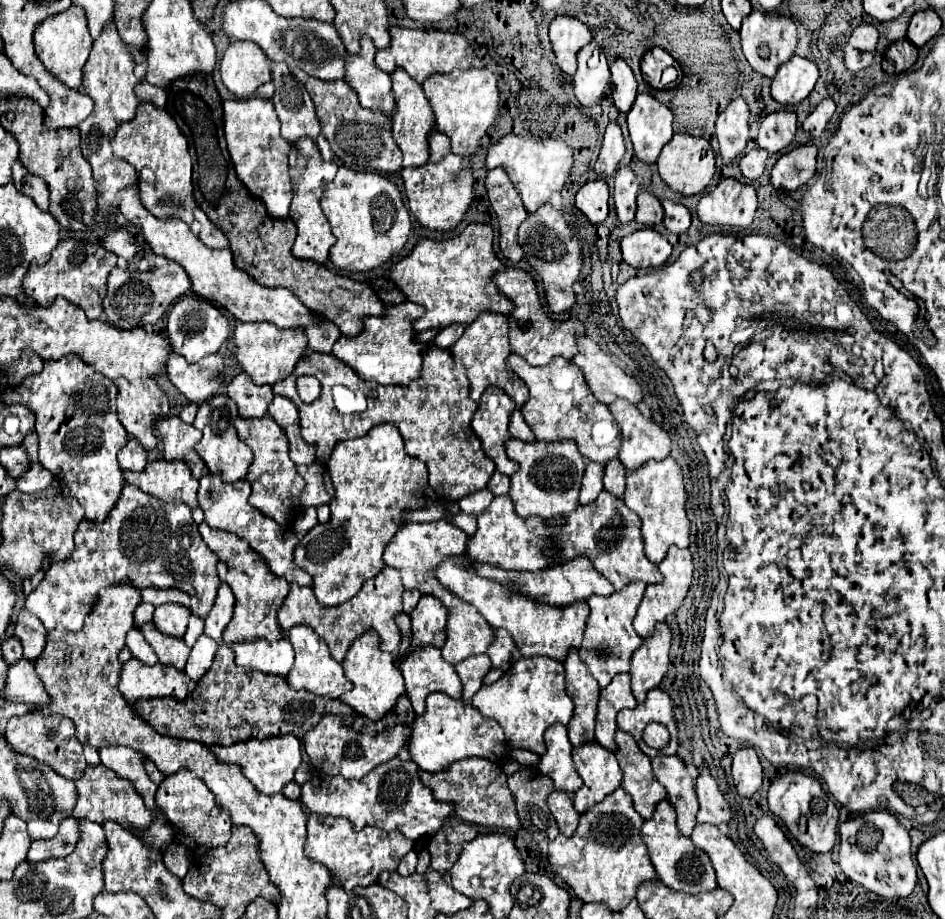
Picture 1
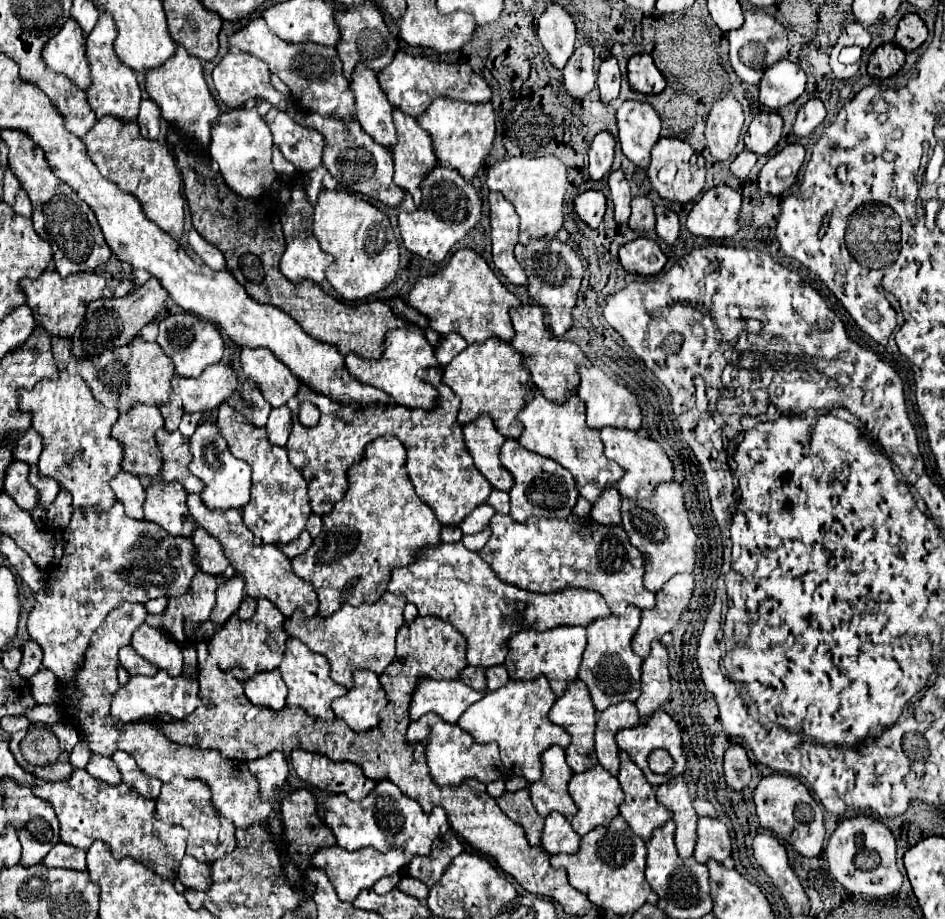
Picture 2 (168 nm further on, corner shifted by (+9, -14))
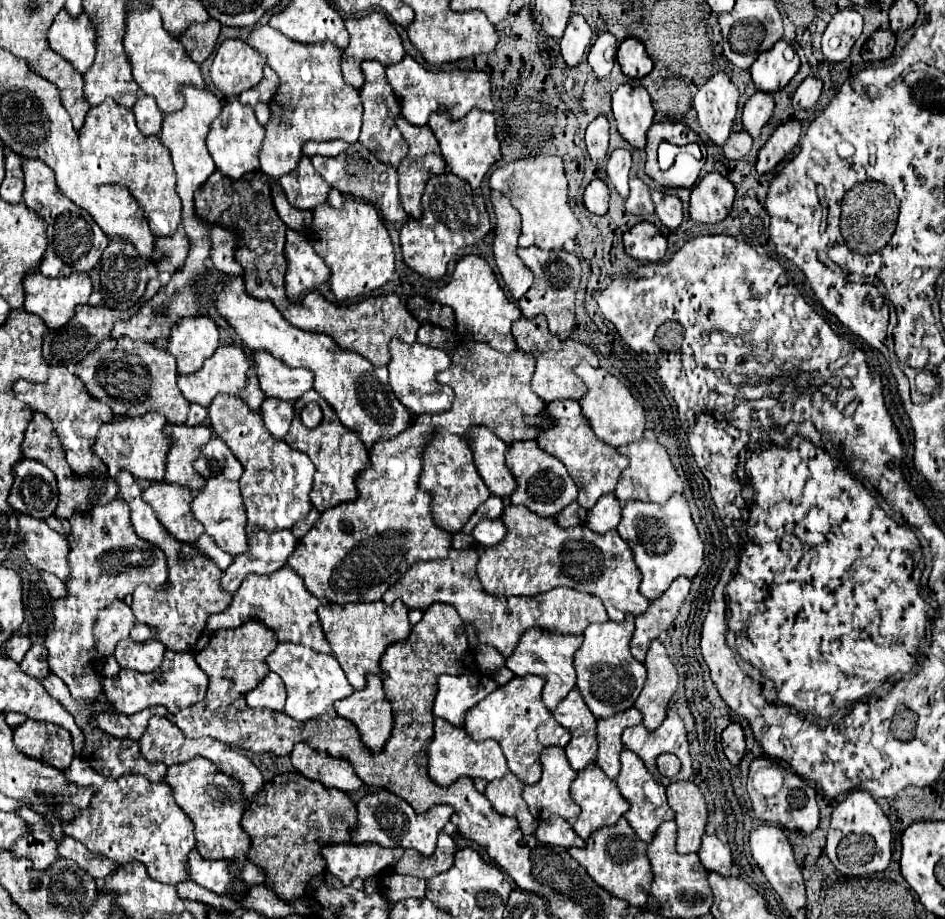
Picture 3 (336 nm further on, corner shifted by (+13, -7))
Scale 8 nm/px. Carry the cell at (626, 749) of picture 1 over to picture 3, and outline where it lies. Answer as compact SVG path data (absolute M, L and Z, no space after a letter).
M625 749L621 753L621 773L617 777L617 787L621 791L621 795L627 799L627 803L631 805L629 811L623 815L627 819L627 823L635 829L637 837L643 839L645 843L651 841L655 829L659 827L659 823L667 821L667 819L673 819L673 809L669 807L666 797L666 788L651 777L651 773L645 769L643 761L629 749Z

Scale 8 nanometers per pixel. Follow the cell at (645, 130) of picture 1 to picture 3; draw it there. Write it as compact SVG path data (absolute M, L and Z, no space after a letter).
M621 85L613 93L613 115L621 137L635 149L645 149L645 133L653 125L655 109L645 87Z

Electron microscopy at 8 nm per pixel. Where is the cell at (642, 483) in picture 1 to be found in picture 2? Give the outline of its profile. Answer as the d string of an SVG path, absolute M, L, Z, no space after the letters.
M677 482L659 484L655 494L649 500L629 500L623 498L623 530L629 536L629 542L643 554L645 558L645 588L649 592L659 592L663 584L679 574L691 574L695 568L695 544L697 534L689 522L685 502L683 502L683 488Z

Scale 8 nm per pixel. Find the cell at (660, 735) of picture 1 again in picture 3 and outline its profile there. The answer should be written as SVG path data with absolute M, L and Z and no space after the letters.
M661 753L657 757L657 769L665 777L673 777L679 771L679 767L681 767L681 763L679 763L677 755L673 755L673 753Z

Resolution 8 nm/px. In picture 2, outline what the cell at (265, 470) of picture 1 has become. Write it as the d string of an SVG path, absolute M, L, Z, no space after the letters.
M227 402L219 406L217 426L225 442L229 444L229 452L235 458L245 460L253 470L253 486L251 486L251 502L243 510L243 520L247 528L255 534L261 544L287 544L305 530L307 518L311 516L307 482L303 474L293 468L287 458L287 450L281 446L273 446L267 440L265 428L255 428L245 416L239 416Z

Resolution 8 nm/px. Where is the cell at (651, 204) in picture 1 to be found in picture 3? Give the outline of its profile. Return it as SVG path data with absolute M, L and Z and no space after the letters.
M633 177L629 181L629 187L631 187L631 193L625 201L625 209L631 213L631 215L651 215L653 213L653 201L651 201L651 195L649 195L649 187Z

